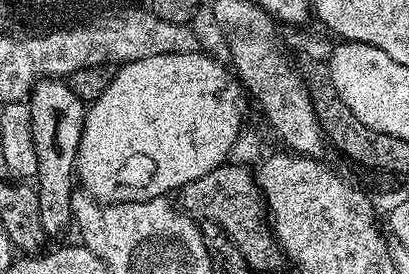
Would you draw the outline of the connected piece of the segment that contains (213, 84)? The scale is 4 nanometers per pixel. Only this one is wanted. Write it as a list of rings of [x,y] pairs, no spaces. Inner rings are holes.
[[[198,51],[195,53],[172,53],[171,55],[151,55],[151,59],[135,59],[126,61],[114,72],[111,83],[99,99],[88,106],[85,114],[85,126],[77,152],[76,176],[81,181],[89,196],[97,198],[102,203],[115,201],[150,201],[156,197],[163,197],[179,191],[187,183],[215,171],[225,161],[225,156],[230,150],[229,141],[233,141],[233,133],[237,133],[237,85],[225,77],[217,64],[212,61],[205,61],[208,52]]]

